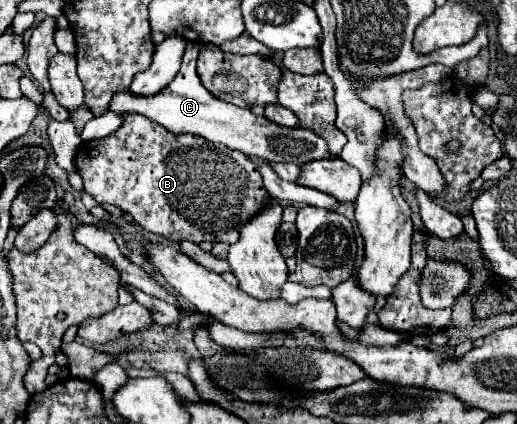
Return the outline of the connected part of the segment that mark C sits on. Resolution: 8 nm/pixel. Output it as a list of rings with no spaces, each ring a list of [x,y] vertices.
[[[188,41],[182,67],[176,75],[176,79],[160,93],[150,99],[140,99],[132,93],[116,93],[110,109],[120,111],[120,113],[140,113],[146,115],[148,119],[160,123],[172,133],[192,133],[200,135],[212,143],[222,143],[232,149],[238,149],[250,157],[264,159],[268,163],[296,163],[304,165],[308,161],[330,161],[336,159],[336,155],[330,153],[328,143],[312,129],[302,129],[302,127],[282,127],[266,119],[264,115],[254,115],[248,109],[240,109],[232,103],[220,103],[220,99],[212,97],[204,85],[200,83],[196,75],[196,63],[200,51],[199,43]]]

